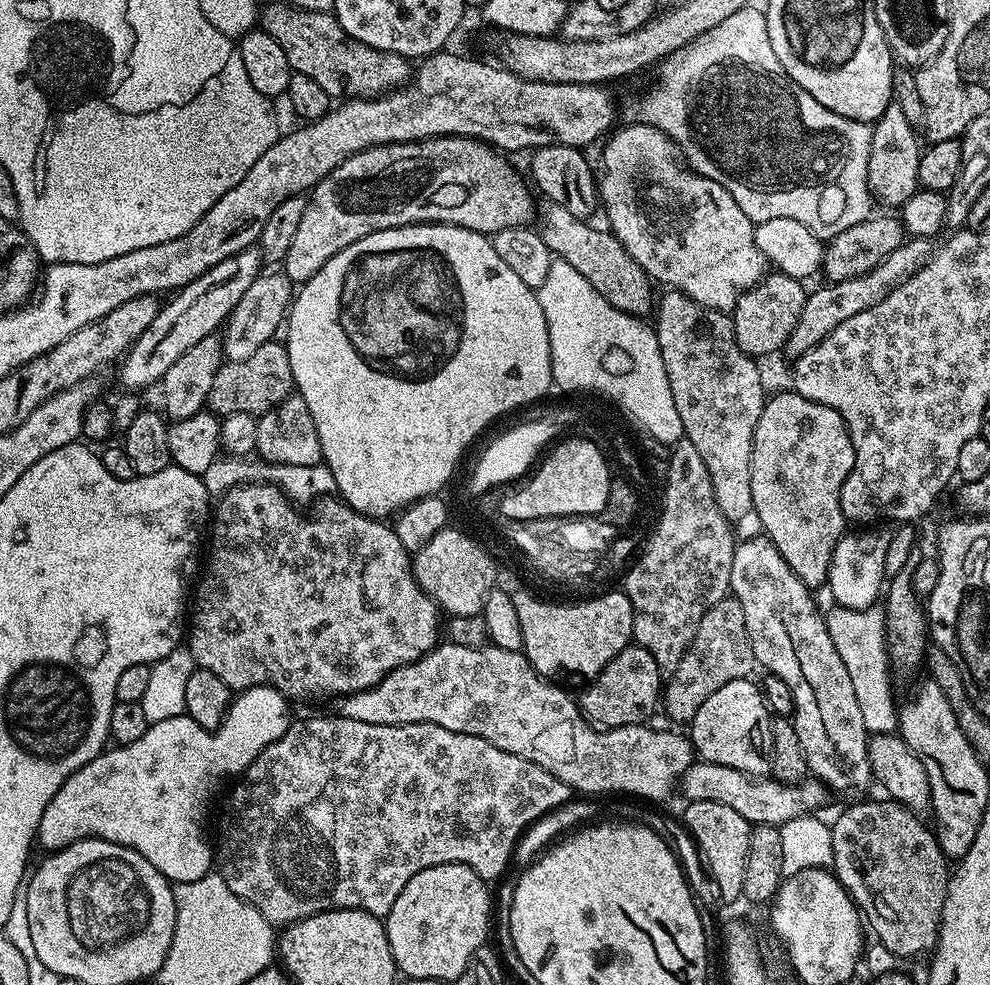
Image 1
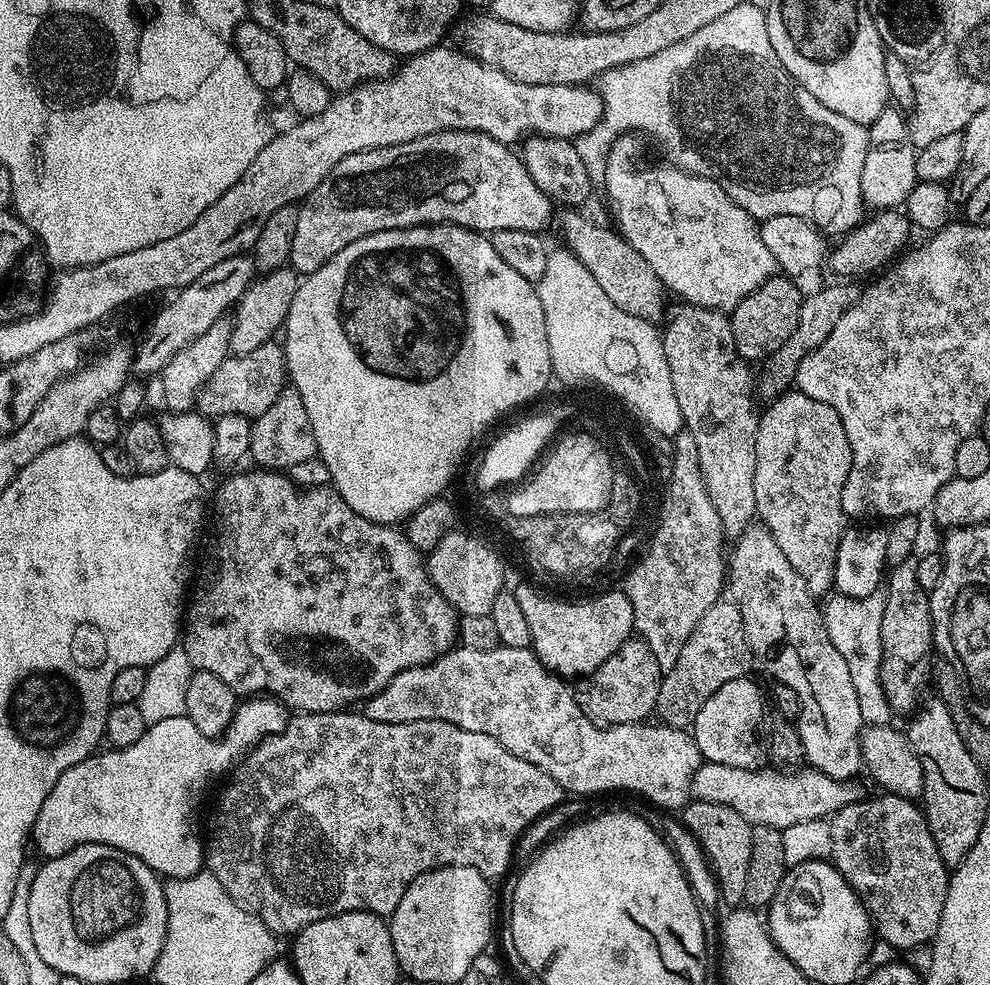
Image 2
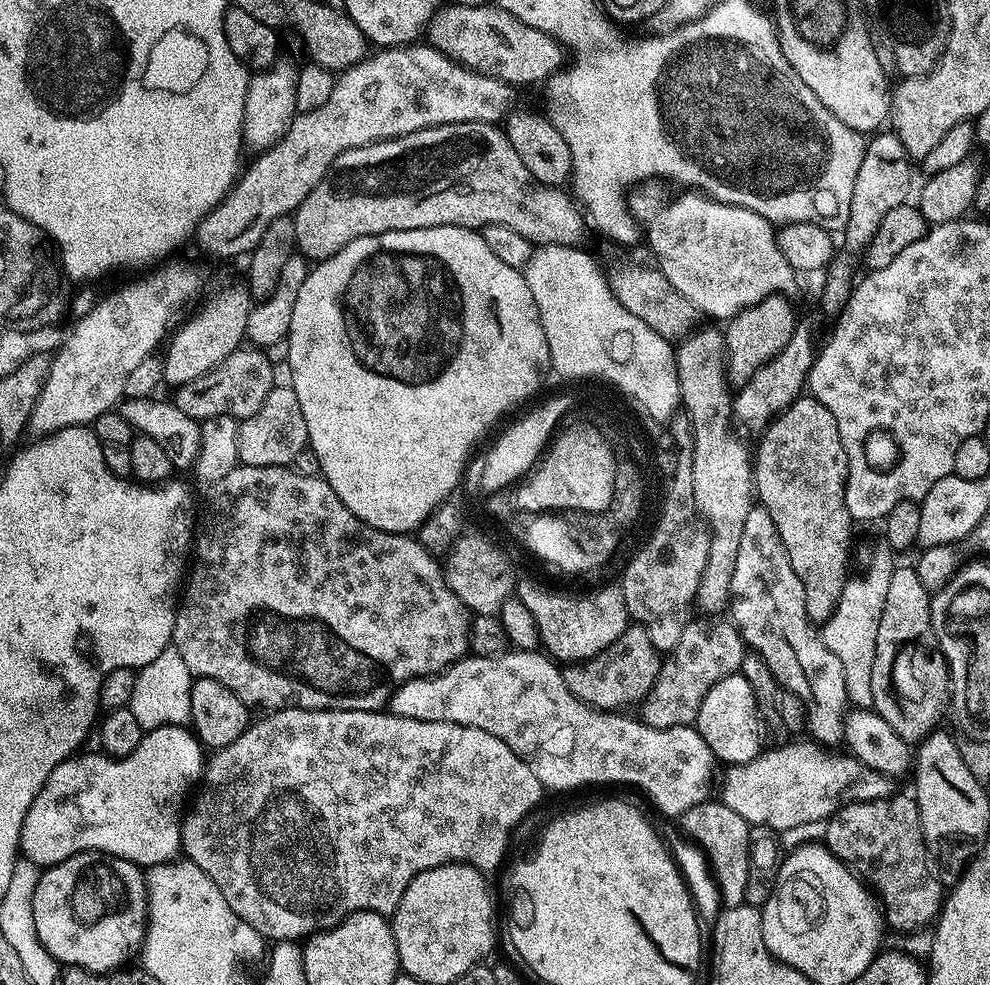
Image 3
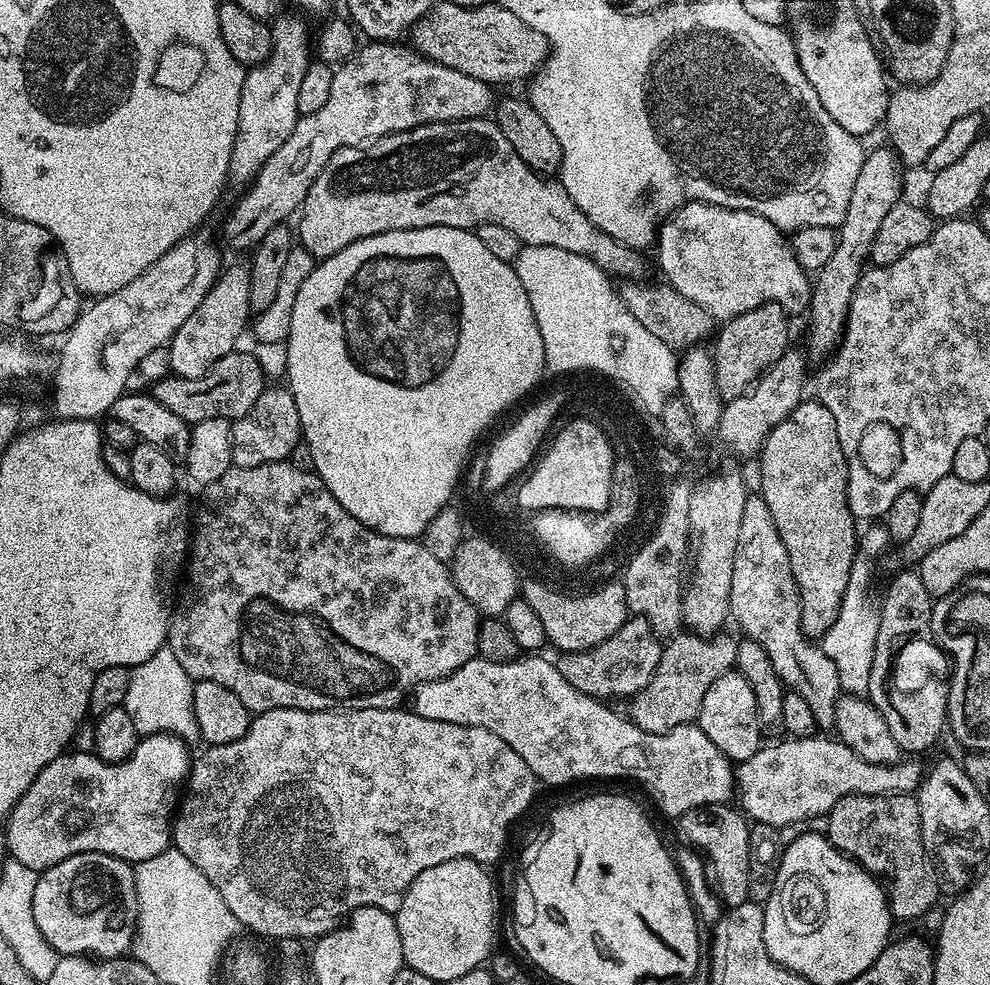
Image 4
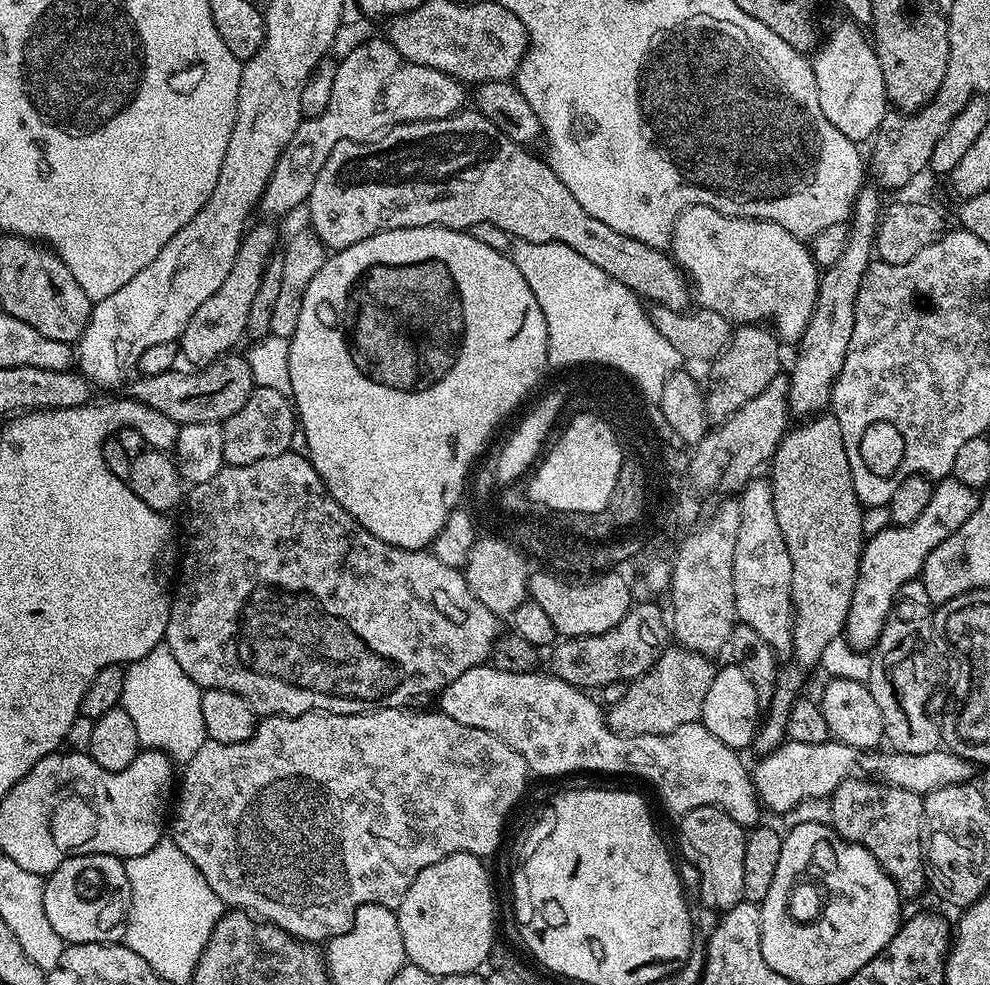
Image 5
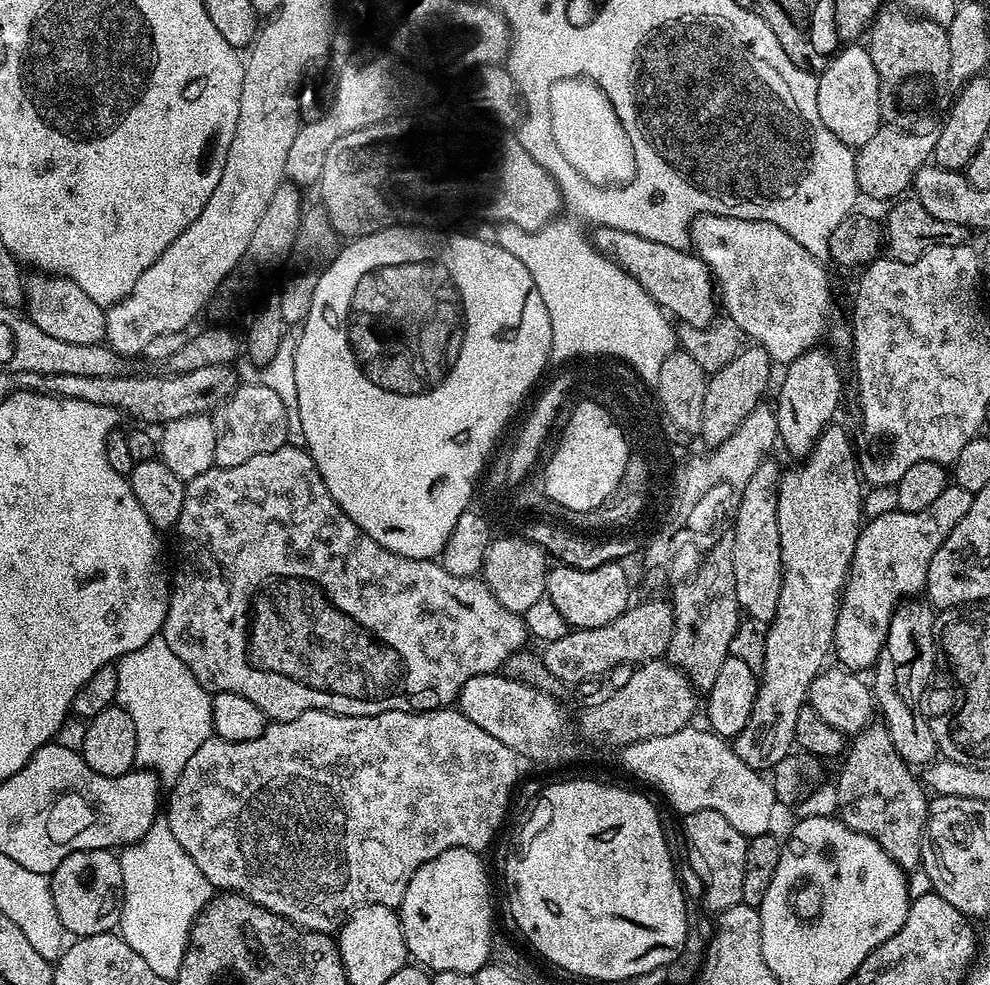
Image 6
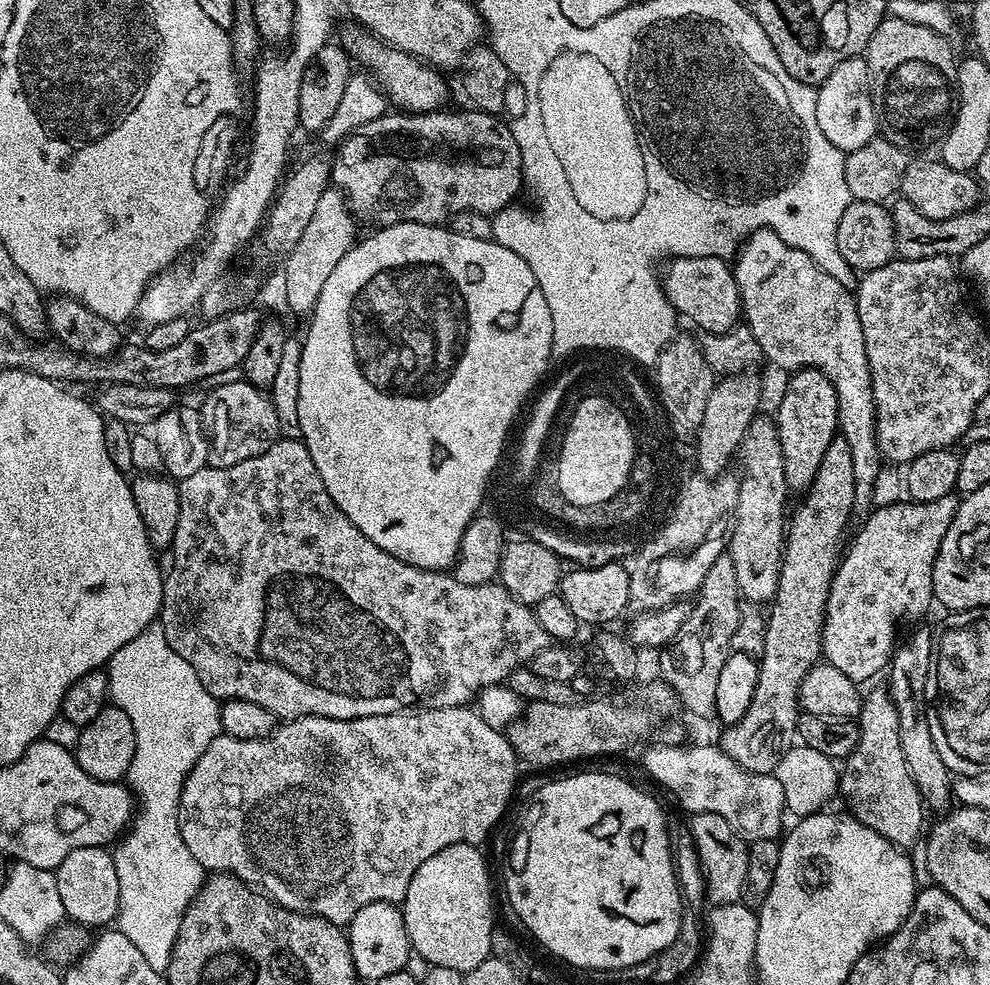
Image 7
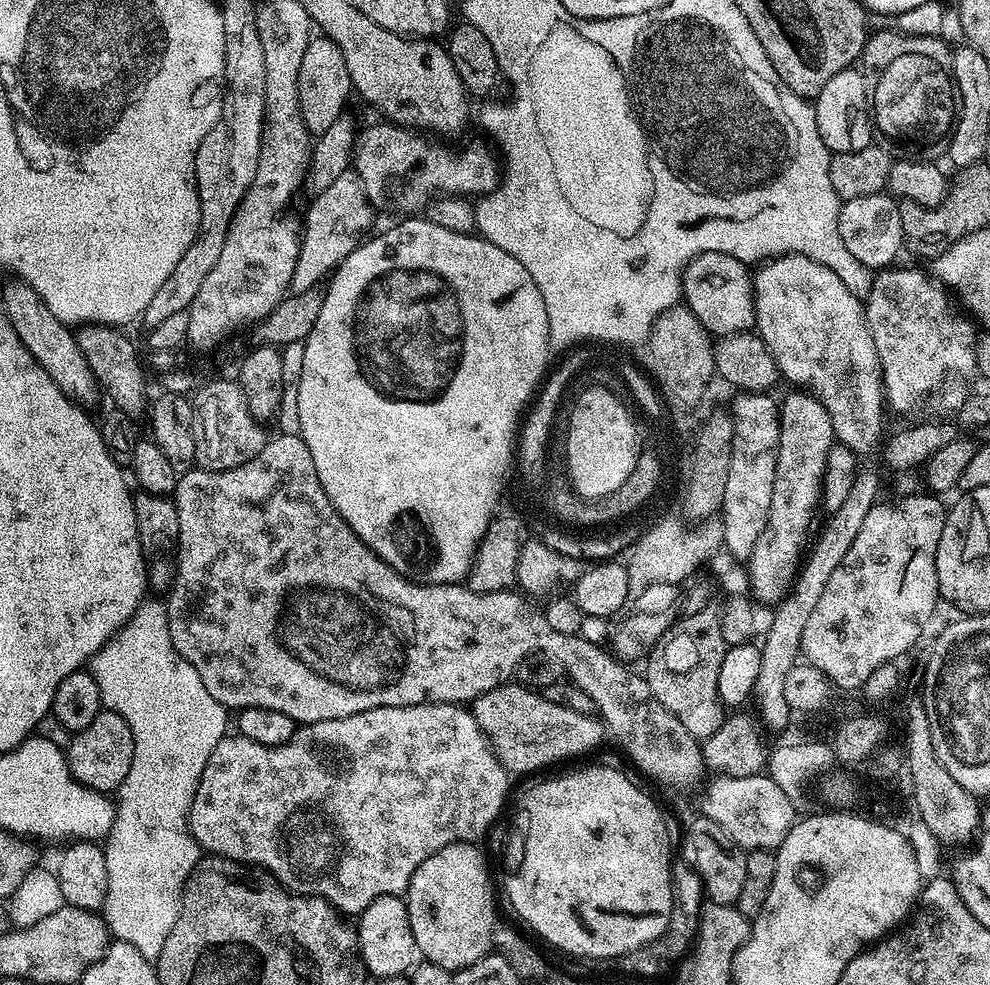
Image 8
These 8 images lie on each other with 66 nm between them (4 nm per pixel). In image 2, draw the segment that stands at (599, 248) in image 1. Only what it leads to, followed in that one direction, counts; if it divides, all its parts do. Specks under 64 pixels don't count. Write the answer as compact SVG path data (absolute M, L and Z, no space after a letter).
M579 211L569 212L572 213L564 224L568 231L567 251L594 274L598 286L606 290L606 298L610 298L614 306L626 310L626 314L634 314L638 318L653 322L660 322L660 319L663 321L666 289L656 271L646 262L646 258L642 258L642 254L638 254L638 250L634 250L634 246L630 246L630 242L624 239L619 231L611 232L610 229L579 216L576 213Z

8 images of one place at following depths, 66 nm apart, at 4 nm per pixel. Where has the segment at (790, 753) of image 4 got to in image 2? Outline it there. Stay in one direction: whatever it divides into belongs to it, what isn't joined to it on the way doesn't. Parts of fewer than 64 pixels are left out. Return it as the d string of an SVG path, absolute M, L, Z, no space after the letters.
M701 763L700 769L692 775L691 795L702 802L718 802L722 806L730 806L753 826L761 824L781 830L798 822L831 817L832 813L857 804L866 796L863 786L859 784L861 781L856 778L839 780L811 766L800 766L795 770L768 767L739 768Z

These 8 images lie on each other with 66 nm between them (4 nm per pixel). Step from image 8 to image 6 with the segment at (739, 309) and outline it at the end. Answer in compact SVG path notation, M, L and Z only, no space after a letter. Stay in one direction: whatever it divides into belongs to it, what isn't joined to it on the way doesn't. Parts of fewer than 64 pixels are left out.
M617 228L595 229L590 239L608 260L613 260L622 270L626 270L654 298L658 307L663 308L669 317L675 318L681 325L690 328L704 328L717 319L718 289L714 277L706 262L691 251L666 246L662 242L650 242Z

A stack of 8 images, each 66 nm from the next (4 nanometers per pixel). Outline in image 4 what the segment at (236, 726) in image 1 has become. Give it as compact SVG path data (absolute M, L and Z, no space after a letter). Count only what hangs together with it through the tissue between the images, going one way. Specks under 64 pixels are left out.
M159 732L143 737L134 754L117 764L107 764L91 751L69 750L54 758L54 762L47 764L38 778L34 778L26 794L22 794L8 816L6 831L8 848L12 851L11 859L41 873L44 869L83 852L110 854L133 865L162 854L172 844L174 817L190 771L188 748L189 745L180 737Z

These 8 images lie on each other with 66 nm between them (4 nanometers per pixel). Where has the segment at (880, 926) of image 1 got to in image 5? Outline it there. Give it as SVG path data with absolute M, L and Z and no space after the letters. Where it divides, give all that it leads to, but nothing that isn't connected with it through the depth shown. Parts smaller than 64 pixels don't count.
M853 778L840 783L838 790L832 792L830 803L832 803L832 817L830 817L832 829L851 844L870 850L878 866L882 866L882 870L886 870L886 874L895 882L901 897L916 896L920 891L925 891L924 802L917 792L881 784L871 778Z

